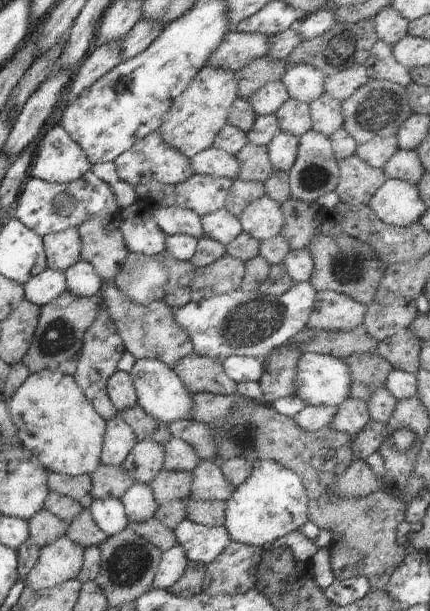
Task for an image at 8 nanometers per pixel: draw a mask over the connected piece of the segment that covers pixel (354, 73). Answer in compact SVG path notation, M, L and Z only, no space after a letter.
M354 65L326 77L324 88L329 97L342 104L369 81L368 71L362 65Z

